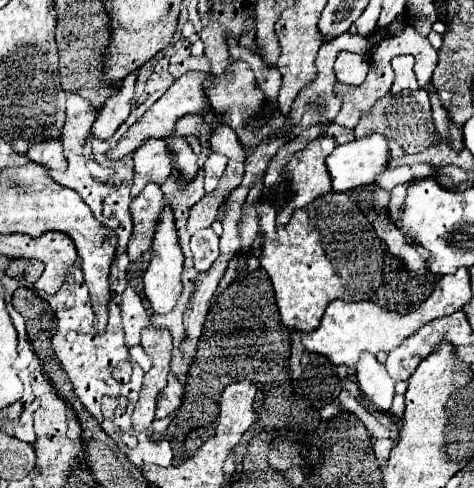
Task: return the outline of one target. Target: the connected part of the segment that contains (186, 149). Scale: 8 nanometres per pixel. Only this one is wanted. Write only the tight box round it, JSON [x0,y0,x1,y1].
[170,137,196,179]

